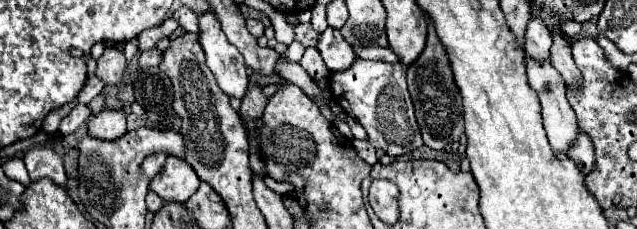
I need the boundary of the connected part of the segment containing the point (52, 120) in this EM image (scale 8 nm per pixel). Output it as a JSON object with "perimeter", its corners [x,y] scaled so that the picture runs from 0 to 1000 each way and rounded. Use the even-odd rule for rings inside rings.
{"perimeter":[[[113,437],[113,445],[107,445],[104,463],[97,463],[97,472],[85,480],[85,489],[78,489],[78,498],[72,507],[72,524],[69,524],[66,568],[69,568],[72,585],[85,585],[85,576],[91,576],[91,541],[94,541],[94,533],[97,533],[97,515],[104,507],[104,489],[110,489],[119,454],[122,454],[122,445],[119,445],[119,437]]]}

